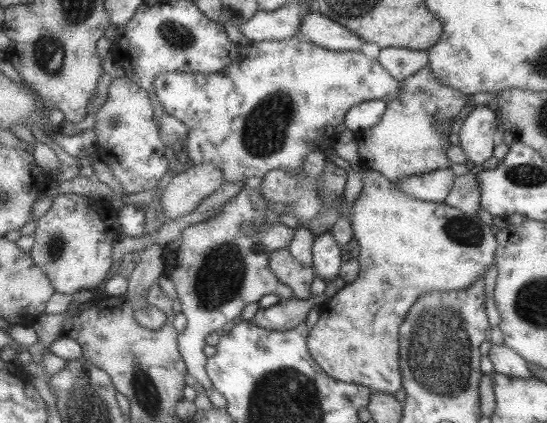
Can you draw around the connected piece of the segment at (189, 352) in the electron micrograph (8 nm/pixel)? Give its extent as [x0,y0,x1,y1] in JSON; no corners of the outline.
[163,187,294,390]

